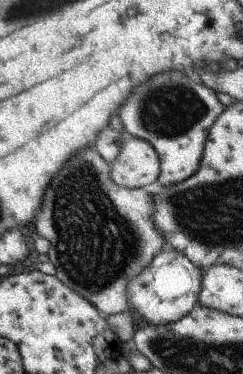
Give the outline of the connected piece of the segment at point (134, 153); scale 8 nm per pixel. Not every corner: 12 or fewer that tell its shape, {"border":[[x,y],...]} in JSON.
{"border":[[126,137],[109,165],[114,184],[157,180],[159,158],[144,139]]}

